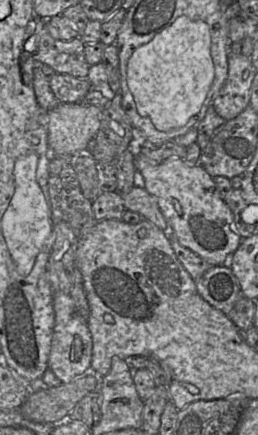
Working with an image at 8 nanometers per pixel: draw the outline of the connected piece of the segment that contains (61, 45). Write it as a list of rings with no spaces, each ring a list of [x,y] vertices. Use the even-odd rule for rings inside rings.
[[[35,17],[34,32],[26,40],[24,49],[36,62],[52,67],[57,73],[86,78],[90,65],[84,56],[85,45],[79,37],[69,41],[53,38],[46,21]]]

